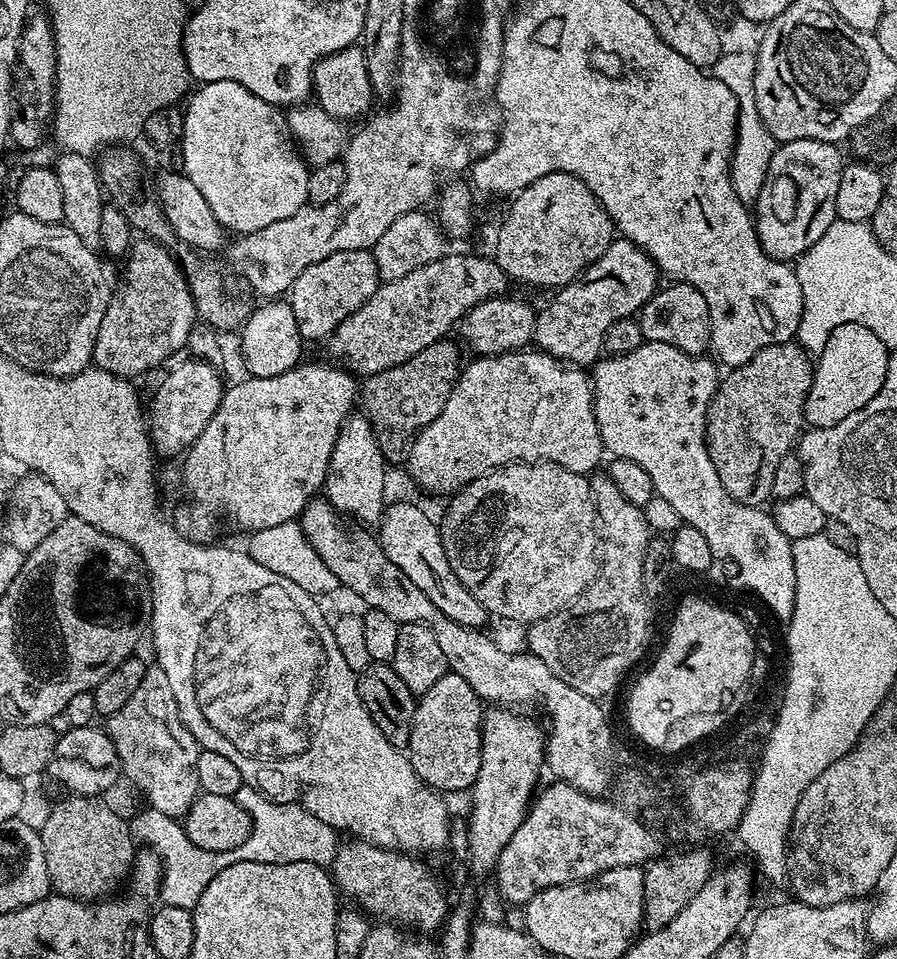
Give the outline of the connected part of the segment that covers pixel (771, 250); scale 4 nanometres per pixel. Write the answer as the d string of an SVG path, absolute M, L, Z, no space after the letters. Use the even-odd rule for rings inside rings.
M785 140L776 149L776 153L770 158L770 166L766 170L766 182L762 186L762 190L758 194L754 205L754 227L756 230L756 239L762 246L765 257L781 262L792 262L803 256L806 250L810 250L810 246L814 246L814 242L818 242L818 238L822 238L822 234L826 234L826 230L830 230L830 226L835 222L836 207L834 202L838 199L838 182L840 175L844 172L846 163L845 157L840 157L839 147L836 144L828 144L825 140Z

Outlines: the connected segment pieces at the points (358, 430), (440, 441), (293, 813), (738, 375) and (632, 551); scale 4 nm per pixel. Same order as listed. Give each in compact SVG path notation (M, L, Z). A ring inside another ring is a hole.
M353 414L344 421L336 439L335 450L331 452L327 478L324 479L324 494L330 505L341 514L362 520L361 523L379 523L386 507L384 490L386 488L384 455L374 438L373 428L367 416ZM384 500L384 501L383 501Z
M528 351L476 356L463 365L450 398L446 398L446 406L442 406L442 414L416 435L406 453L406 469L418 487L447 497L493 468L517 462L547 462L581 474L592 474L599 469L596 467L600 459L602 464L606 453L594 414L589 373L583 367L555 360L545 352Z
M255 790L249 791L247 794L249 796L248 800L246 799L246 807L252 819L252 829L246 838L246 842L242 842L242 846L238 846L229 852L202 850L198 846L194 846L194 842L190 842L188 835L184 833L183 823L175 816L167 816L161 812L151 810L136 812L133 816L130 816L128 833L132 835L133 841L137 845L149 848L154 854L158 854L160 859L160 890L158 896L163 903L170 906L195 908L198 898L202 898L202 890L206 890L206 886L210 886L210 882L216 875L222 874L222 870L226 870L226 866L234 866L234 862L250 862L253 860L254 862L266 862L267 864L314 862L325 866L331 865L338 847L338 841L336 841L338 833L335 828L326 826L326 822L322 822L322 818L314 818L314 814L310 814L298 804L280 804L269 796L263 796L261 792Z
M799 343L775 344L758 350L750 362L739 364L727 374L729 376L725 375L716 385L716 393L708 407L708 453L714 462L714 470L718 470L718 478L722 478L722 486L726 486L726 494L746 506L759 508L773 499L774 470L778 470L778 462L793 451L805 427L804 403L810 394L814 360Z
M596 474L590 480L592 499L596 501L596 519L598 532L602 537L602 559L598 564L598 571L591 584L576 600L561 612L550 614L541 620L535 620L527 625L527 651L533 652L566 686L574 686L578 694L586 694L593 698L608 696L620 684L620 679L635 666L652 636L652 608L650 597L644 591L644 575L642 562L646 558L646 546L650 539L650 529L644 509L634 506L634 502L626 502L614 486L614 482L606 474Z

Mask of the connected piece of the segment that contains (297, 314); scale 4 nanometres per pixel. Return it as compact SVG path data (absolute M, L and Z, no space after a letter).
M342 250L338 254L330 254L330 258L322 258L322 262L314 262L314 266L306 266L306 270L294 278L286 296L288 305L294 310L294 322L298 322L301 337L311 342L320 339L323 341L331 336L332 331L350 314L354 314L354 310L358 310L358 306L362 306L362 302L366 302L381 283L378 266L368 250Z

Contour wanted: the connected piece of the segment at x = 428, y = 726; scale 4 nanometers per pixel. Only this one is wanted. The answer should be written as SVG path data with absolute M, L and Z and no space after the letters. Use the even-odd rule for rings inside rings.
M453 672L438 678L430 690L419 697L406 755L424 784L444 794L471 789L481 768L483 713L477 693L461 675Z

